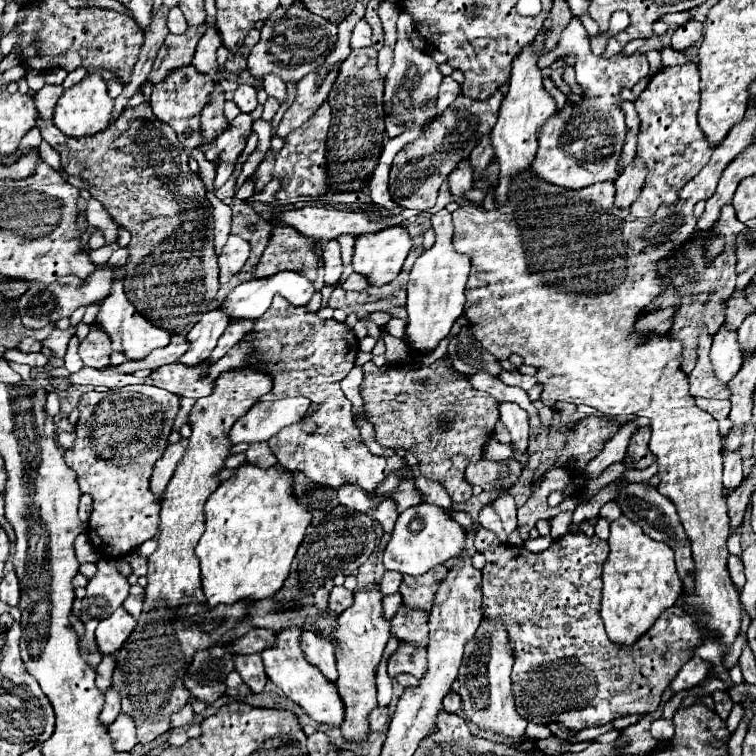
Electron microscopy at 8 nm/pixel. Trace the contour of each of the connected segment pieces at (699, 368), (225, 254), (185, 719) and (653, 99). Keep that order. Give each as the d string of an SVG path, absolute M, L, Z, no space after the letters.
M699 327L699 347L697 347L697 365L693 373L689 375L689 385L691 385L691 395L693 397L707 397L707 399L727 399L729 389L727 385L721 385L709 367L709 349L711 349L713 335L709 335L707 327Z
M231 235L219 255L219 283L225 285L241 267L245 265L249 257L249 243L237 235Z
M187 703L181 711L177 711L177 713L171 717L171 725L173 725L173 727L183 727L183 725L189 725L189 723L193 721L193 717L195 717L193 707L191 707L191 703Z
M685 63L677 67L663 67L659 73L651 77L645 91L637 97L635 109L641 119L635 159L645 163L647 177L641 187L641 193L629 207L629 217L649 219L663 203L679 199L679 191L683 189L683 185L699 173L699 169L709 161L715 149L697 123L697 111L699 111L697 65Z

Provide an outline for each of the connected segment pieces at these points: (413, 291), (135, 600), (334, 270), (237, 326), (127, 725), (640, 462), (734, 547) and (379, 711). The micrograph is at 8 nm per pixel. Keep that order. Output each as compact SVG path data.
M441 209L441 213L435 213L431 217L431 225L435 231L435 243L417 257L407 283L409 315L405 341L409 341L409 349L423 353L433 351L437 343L449 333L455 319L463 313L469 277L469 257L459 255L451 245L451 213L447 209Z
M129 595L123 603L123 609L129 611L133 617L139 617L141 613L141 605L143 605L143 595Z
M329 241L323 249L323 265L325 265L325 285L337 285L343 273L343 261L337 241Z
M239 319L239 321L233 321L233 323L229 323L227 325L227 329L225 329L225 333L219 337L219 343L217 343L217 347L213 349L213 353L211 353L211 357L209 359L213 359L213 361L217 361L219 357L223 357L239 339L243 339L243 335L245 333L249 333L251 329L253 329L253 319L247 319L247 321L243 321L243 319Z
M123 713L115 719L115 723L109 727L109 737L113 739L113 749L117 751L131 751L137 743L135 739L135 725L131 717L125 717Z
M641 427L633 433L629 447L627 447L627 455L625 455L625 469L645 469L649 467L655 457L649 453L649 427Z
M739 527L734 533L731 533L727 538L727 548L730 554L741 557L742 547L740 544L742 529Z
M389 707L373 709L373 713L369 715L369 725L371 725L371 731L383 733L385 727L389 725Z

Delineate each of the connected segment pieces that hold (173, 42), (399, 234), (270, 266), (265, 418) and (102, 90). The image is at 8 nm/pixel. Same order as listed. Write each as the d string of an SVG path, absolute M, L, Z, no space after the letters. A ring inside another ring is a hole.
M193 25L193 27L187 27L185 33L181 35L173 35L169 33L167 39L163 41L163 45L159 47L157 51L157 57L155 57L155 63L153 63L153 69L149 73L149 79L153 83L161 81L169 71L181 67L181 65L189 65L191 59L193 59L193 53L195 53L195 47L197 47L197 41L201 39L201 35L205 33L207 25Z
M387 227L361 235L355 243L353 269L365 275L371 285L385 285L399 275L411 245L405 227Z
M277 225L271 233L269 245L255 267L255 277L273 275L277 271L313 271L317 269L319 257L313 253L313 239L299 237L293 227Z
M287 397L277 401L255 403L233 427L229 441L237 443L255 443L267 441L283 427L297 423L309 409L309 399Z
M89 73L77 85L73 85L71 89L65 89L65 93L59 97L59 101L55 105L53 123L57 125L57 129L61 129L69 137L95 135L107 127L111 109L113 109L113 99L109 97L105 79L99 73Z

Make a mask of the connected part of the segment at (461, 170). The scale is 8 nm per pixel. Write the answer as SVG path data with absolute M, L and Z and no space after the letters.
M469 156L463 157L449 175L449 186L453 195L462 196L473 187L473 172L469 162Z

